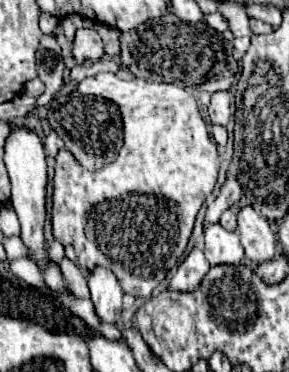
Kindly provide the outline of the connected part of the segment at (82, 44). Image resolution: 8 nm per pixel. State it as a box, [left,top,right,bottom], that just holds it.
[73,28,105,62]

